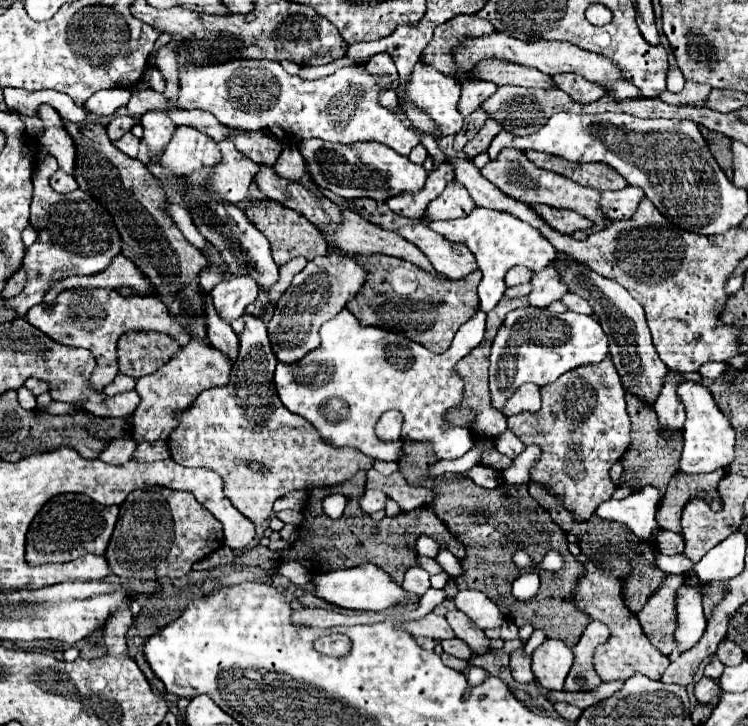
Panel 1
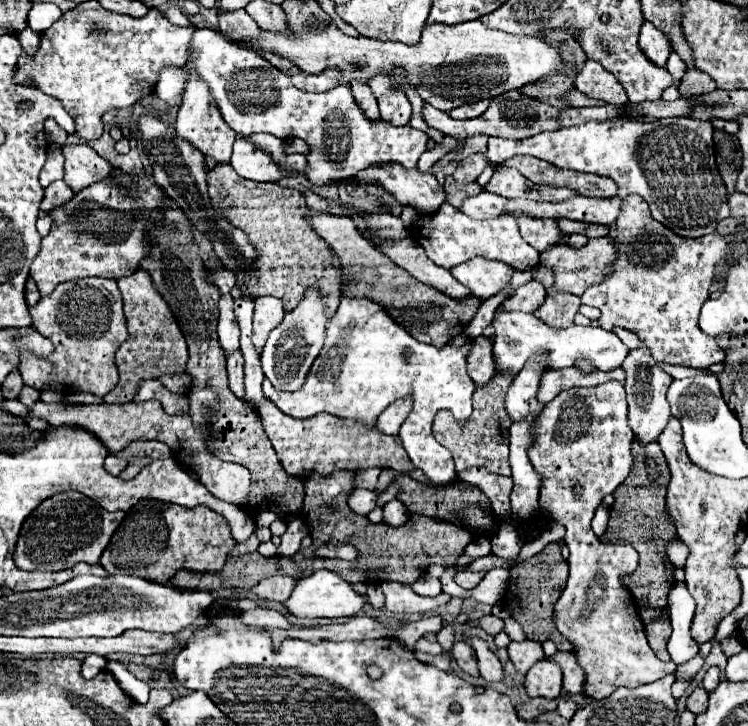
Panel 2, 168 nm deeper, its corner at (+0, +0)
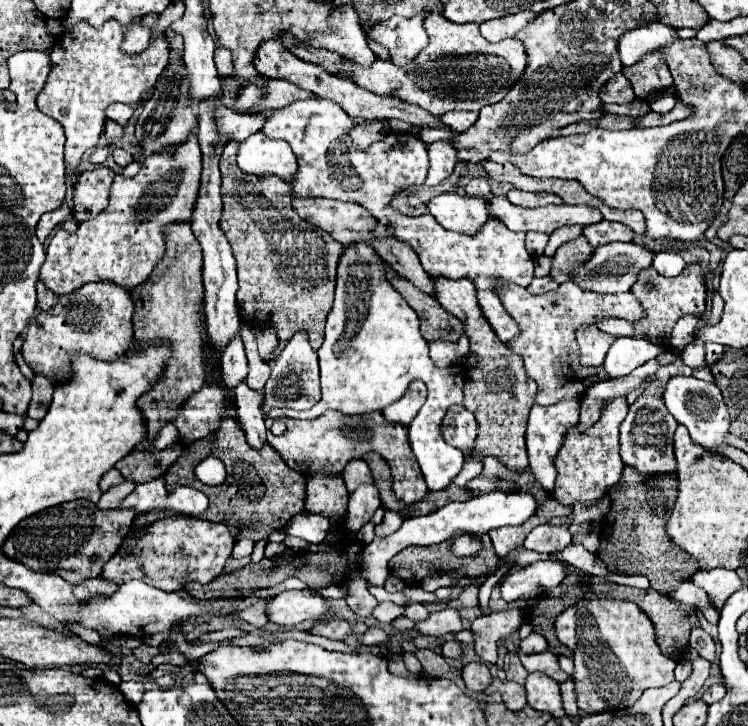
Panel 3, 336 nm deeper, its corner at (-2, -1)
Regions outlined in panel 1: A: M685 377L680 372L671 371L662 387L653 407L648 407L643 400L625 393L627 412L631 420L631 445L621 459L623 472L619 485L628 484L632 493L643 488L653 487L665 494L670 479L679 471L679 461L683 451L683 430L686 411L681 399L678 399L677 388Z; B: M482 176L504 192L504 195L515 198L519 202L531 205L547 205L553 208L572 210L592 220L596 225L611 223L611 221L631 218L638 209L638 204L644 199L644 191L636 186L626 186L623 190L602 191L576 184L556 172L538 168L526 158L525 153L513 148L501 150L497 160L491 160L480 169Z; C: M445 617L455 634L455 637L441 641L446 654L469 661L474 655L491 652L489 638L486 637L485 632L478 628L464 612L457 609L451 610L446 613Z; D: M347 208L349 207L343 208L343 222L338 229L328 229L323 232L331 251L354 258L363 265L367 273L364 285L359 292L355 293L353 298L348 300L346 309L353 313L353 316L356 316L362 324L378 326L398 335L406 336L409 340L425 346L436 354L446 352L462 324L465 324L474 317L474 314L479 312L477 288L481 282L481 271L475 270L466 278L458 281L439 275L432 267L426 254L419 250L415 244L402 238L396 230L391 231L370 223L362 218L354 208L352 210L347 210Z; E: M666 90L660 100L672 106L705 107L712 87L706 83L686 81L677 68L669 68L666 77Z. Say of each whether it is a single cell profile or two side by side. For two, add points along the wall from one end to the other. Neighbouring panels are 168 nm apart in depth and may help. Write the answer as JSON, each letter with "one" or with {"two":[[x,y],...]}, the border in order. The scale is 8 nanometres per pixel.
{"A":{"two":[[653,406],[657,415],[657,421],[663,432],[668,437],[680,433]]},"B":{"two":[[601,192],[598,205],[610,221]]},"C":{"two":[[454,637],[461,639],[474,654]]},"D":{"two":[[329,242],[344,252],[377,252],[400,257],[418,265],[433,275],[438,275]]},"E":{"two":[[687,81],[679,91],[672,92],[666,90]]}}

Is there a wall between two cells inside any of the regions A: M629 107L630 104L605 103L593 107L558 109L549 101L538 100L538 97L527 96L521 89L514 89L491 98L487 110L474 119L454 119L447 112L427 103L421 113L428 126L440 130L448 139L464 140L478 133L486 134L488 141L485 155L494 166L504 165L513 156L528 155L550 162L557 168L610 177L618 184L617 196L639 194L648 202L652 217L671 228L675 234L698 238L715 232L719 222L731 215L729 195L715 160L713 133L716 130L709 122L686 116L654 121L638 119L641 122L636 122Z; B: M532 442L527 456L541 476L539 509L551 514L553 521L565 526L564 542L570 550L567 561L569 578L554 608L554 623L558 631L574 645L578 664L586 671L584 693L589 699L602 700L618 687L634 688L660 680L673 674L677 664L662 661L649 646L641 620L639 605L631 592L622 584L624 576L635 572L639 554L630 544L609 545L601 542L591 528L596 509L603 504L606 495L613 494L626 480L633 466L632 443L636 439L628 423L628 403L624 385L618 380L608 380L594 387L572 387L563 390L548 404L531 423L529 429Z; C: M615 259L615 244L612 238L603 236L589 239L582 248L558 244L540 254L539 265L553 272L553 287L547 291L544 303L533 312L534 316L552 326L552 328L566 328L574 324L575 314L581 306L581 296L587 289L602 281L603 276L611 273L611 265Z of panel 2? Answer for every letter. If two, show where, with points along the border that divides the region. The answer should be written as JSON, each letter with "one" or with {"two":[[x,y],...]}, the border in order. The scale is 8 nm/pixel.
{"A":{"two":[[633,117],[588,120],[555,130],[541,131],[523,139],[488,137]]},"B":"one","C":{"two":[[553,286],[556,290],[568,291],[580,297]]}}

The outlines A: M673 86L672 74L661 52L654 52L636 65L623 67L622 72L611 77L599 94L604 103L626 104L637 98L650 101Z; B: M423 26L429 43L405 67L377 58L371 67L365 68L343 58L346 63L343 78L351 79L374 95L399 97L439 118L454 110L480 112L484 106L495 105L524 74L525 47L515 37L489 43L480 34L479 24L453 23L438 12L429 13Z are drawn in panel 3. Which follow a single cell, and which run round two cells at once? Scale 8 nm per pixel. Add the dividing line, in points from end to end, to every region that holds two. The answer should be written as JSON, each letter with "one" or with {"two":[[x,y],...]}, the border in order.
{"A":{"two":[[621,72],[631,84],[632,92],[637,97]]},"B":"one"}

